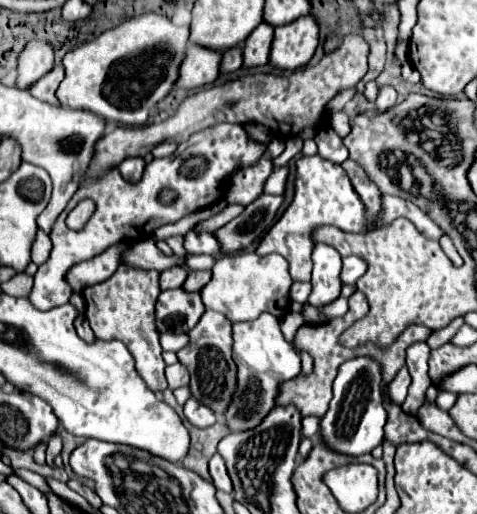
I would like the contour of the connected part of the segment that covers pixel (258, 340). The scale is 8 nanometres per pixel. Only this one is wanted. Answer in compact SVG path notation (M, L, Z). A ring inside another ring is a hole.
M261 314L253 322L237 322L233 324L233 360L237 364L237 392L233 392L233 402L225 410L225 424L233 432L243 432L261 424L261 420L275 408L275 398L285 380L291 380L301 370L301 358L293 350L293 346L283 338L279 330L279 320L271 314ZM251 384L259 386L259 406L251 416L241 416L241 396L247 392Z

